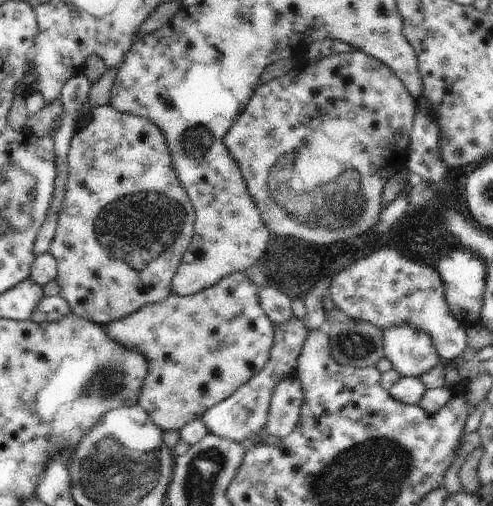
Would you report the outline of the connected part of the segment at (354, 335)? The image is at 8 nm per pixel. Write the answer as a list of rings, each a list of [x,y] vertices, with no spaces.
[[[343,311],[326,312],[326,329],[329,333],[331,354],[342,365],[375,367],[384,356],[384,330],[367,321],[349,318]]]

